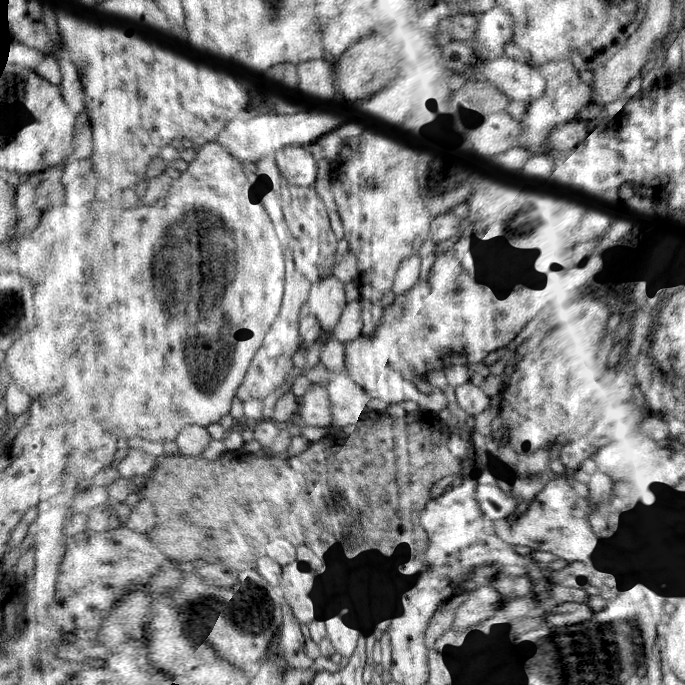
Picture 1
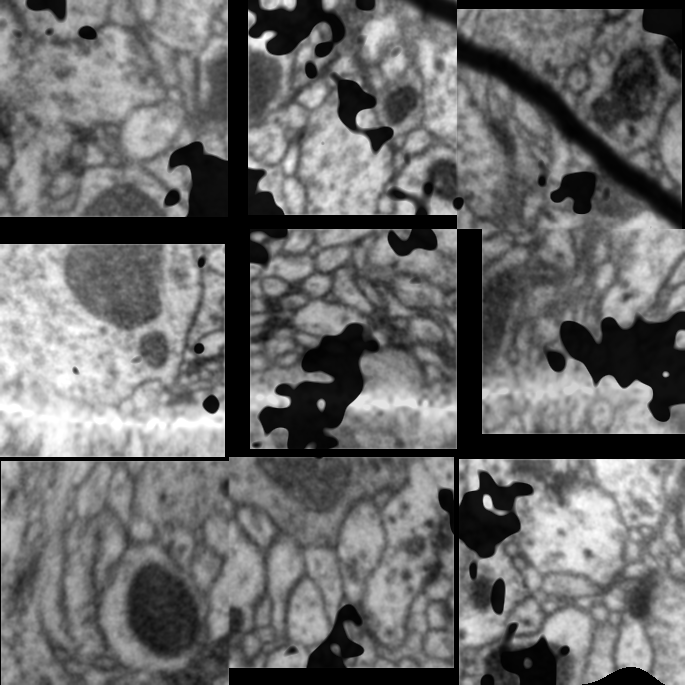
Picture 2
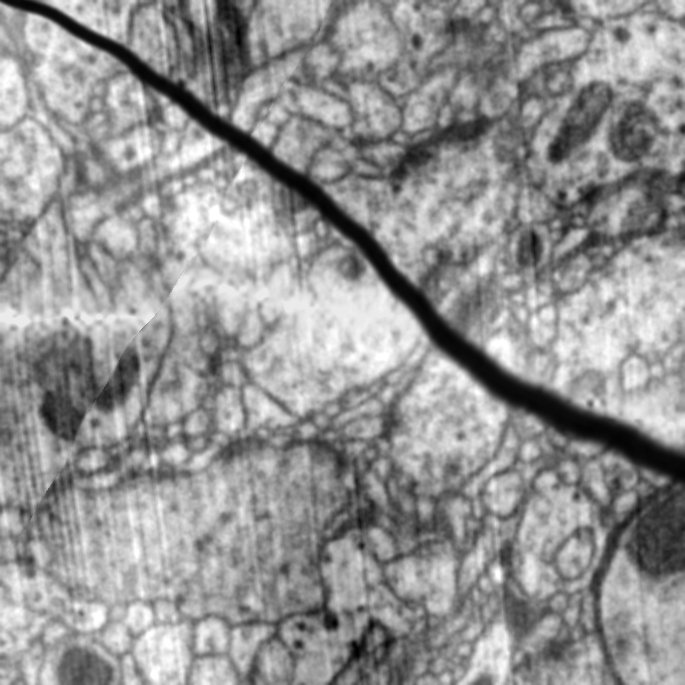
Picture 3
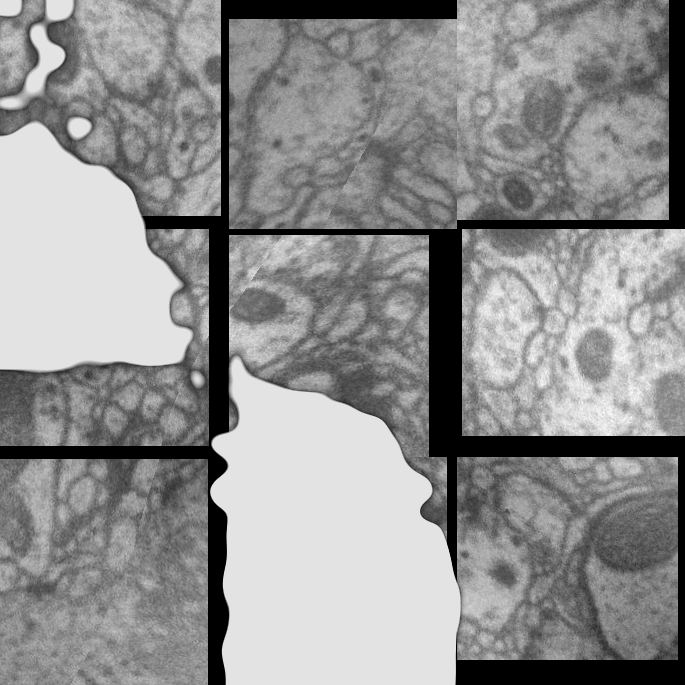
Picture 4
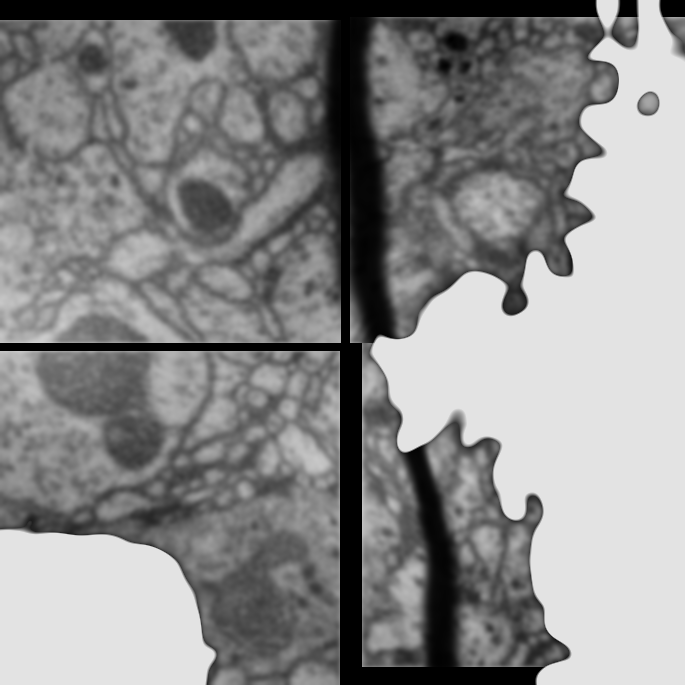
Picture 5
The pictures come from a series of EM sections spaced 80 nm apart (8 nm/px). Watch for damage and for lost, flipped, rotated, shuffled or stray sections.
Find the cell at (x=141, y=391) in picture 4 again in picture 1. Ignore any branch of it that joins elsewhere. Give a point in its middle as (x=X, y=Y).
(x=329, y=302)

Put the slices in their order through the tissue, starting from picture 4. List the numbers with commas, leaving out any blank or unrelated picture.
4, 2, 5, 1, 3

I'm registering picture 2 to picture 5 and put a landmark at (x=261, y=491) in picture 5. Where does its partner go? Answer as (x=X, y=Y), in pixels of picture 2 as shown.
(x=286, y=361)

